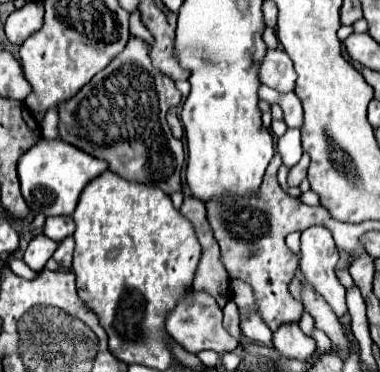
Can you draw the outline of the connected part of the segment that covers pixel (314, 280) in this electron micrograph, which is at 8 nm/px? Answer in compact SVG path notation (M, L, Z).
M309 227L301 233L301 259L299 259L301 275L303 275L305 283L327 301L327 305L333 309L333 313L341 317L347 311L347 305L345 305L345 287L339 283L339 279L335 275L337 263L339 263L339 251L335 247L335 241L333 241L333 235L329 229Z

